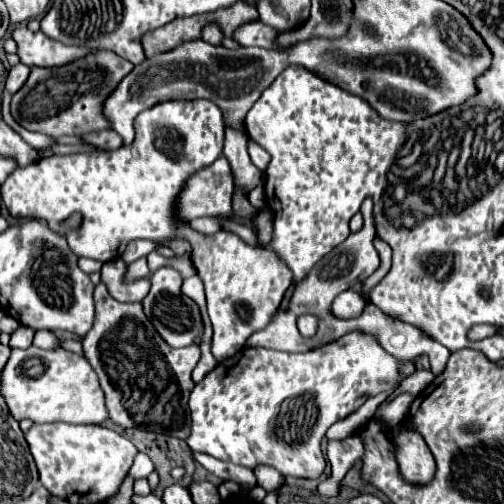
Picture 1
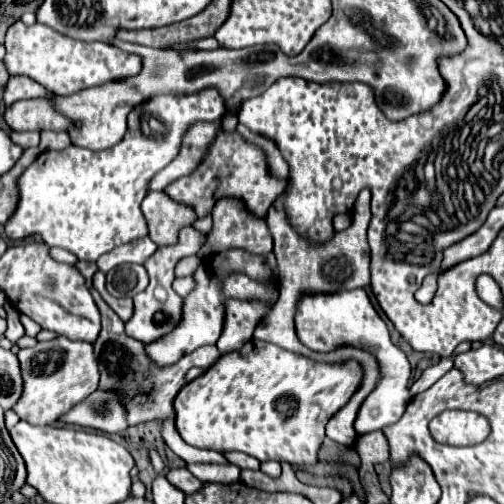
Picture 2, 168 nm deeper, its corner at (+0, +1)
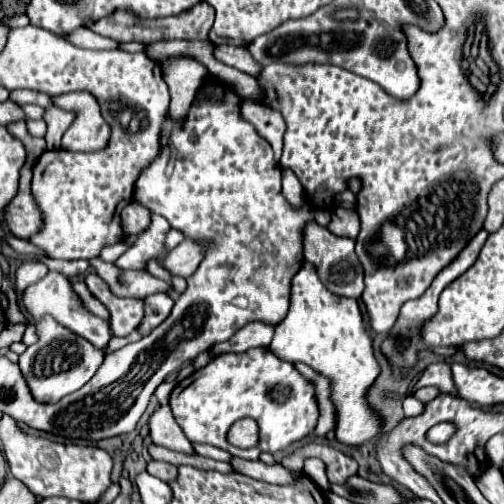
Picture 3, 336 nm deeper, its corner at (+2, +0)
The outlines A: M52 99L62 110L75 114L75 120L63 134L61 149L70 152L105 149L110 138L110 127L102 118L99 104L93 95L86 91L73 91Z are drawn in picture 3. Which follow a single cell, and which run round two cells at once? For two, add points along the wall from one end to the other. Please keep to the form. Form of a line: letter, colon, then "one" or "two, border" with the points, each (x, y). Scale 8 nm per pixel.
A: one

